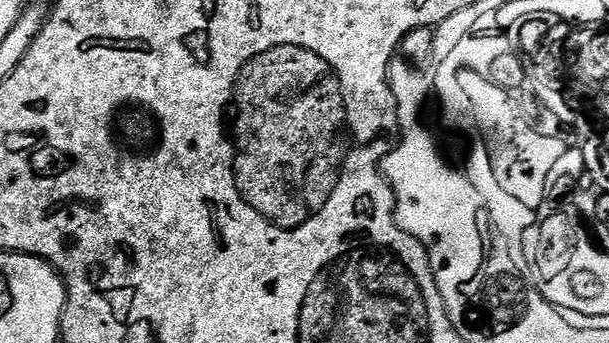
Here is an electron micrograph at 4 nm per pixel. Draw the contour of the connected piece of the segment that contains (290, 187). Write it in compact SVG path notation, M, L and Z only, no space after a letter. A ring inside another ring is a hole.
M274 42L274 46L250 54L238 66L238 74L230 82L230 94L226 94L226 106L222 106L222 138L226 138L226 150L230 150L230 182L234 182L234 194L238 194L238 202L250 214L258 214L278 234L298 234L310 222L318 222L322 210L330 206L330 198L338 194L350 158L358 150L366 150L366 146L378 146L378 142L386 142L386 147L393 150L399 134L399 130L386 130L386 138L358 138L358 130L350 122L346 82L342 82L338 66L326 54L318 54L318 50L302 46L302 42Z

